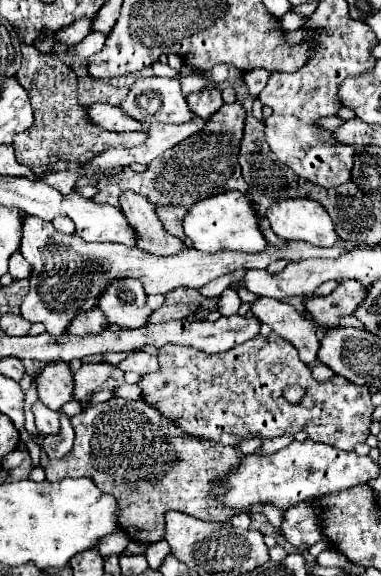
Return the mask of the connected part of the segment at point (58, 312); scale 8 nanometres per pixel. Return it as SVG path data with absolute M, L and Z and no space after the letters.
M35 216L25 218L23 240L19 252L31 264L29 292L21 306L21 316L29 322L41 322L49 334L65 334L69 324L81 314L97 306L103 290L119 278L135 278L143 284L145 294L167 294L175 288L201 288L209 280L235 272L239 268L267 268L275 260L299 262L307 258L335 258L343 252L349 252L357 246L363 246L361 240L337 240L331 248L321 248L305 242L285 242L283 248L269 246L263 252L215 252L205 254L195 248L185 248L175 256L155 256L141 248L125 248L123 244L95 244L85 242L77 234L63 234L55 230L51 222L45 222Z

